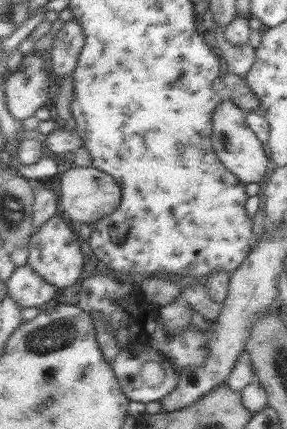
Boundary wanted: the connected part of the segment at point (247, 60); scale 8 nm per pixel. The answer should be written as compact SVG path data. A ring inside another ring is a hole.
M223 26L216 27L217 44L222 50L222 54L227 60L229 69L231 72L235 72L242 76L243 79L247 79L248 75L257 62L257 46L251 44L245 44L245 46L233 46L227 38L226 28Z

